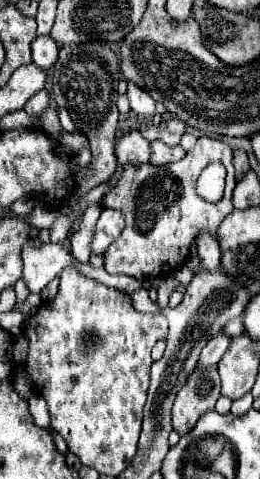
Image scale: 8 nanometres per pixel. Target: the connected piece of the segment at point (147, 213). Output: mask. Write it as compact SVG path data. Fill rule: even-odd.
M199 137L193 151L189 151L177 163L169 163L169 165L149 165L149 163L145 163L145 165L125 165L125 171L119 179L119 185L105 197L107 207L115 207L115 209L123 211L123 215L125 215L123 233L105 251L105 269L113 275L123 273L123 275L131 275L131 277L137 277L137 279L145 279L149 275L159 277L159 275L169 275L171 271L177 271L179 267L183 267L187 263L189 247L195 243L195 239L203 231L211 231L215 235L215 229L219 227L219 223L233 211L233 203L231 203L233 187L235 187L235 173L233 173L233 163L231 163L231 147L223 145L221 141L209 139L209 137ZM213 161L219 161L219 163L225 165L227 183L225 183L223 199L217 201L217 203L207 203L205 199L201 199L195 193L195 183L197 183L197 177L201 175L201 171Z

